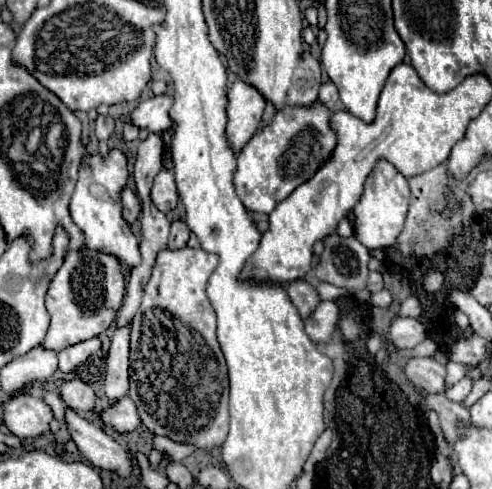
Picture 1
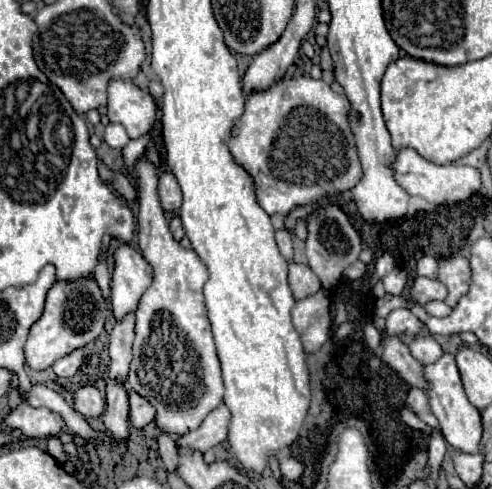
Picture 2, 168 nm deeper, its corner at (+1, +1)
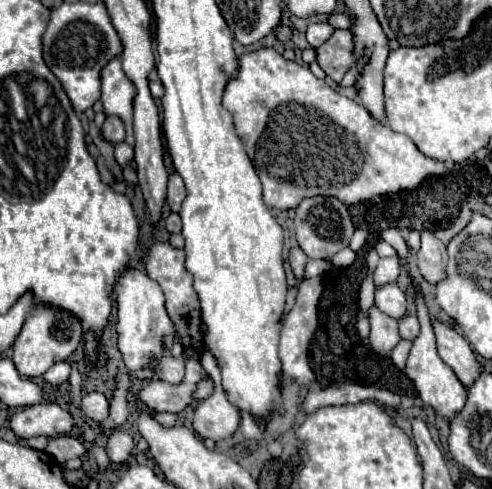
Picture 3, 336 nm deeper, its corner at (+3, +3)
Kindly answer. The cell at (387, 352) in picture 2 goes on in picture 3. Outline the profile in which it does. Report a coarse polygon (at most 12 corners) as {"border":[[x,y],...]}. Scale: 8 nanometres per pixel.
{"border":[[371,308],[371,348],[391,354],[401,342],[397,320]]}

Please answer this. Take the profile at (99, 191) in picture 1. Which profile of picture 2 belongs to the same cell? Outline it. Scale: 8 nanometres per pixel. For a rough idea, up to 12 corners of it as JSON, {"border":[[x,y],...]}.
{"border":[[129,244],[115,252],[111,306],[117,322],[135,312],[153,270]]}

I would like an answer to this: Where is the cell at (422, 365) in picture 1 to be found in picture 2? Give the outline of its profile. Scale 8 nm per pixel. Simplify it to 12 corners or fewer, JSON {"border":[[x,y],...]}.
{"border":[[433,336],[409,338],[409,350],[421,364],[443,352]]}

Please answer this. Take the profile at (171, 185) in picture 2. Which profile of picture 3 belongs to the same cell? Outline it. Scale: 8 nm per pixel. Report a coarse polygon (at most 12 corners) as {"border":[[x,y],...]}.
{"border":[[179,174],[169,176],[167,204],[179,212],[185,184]]}

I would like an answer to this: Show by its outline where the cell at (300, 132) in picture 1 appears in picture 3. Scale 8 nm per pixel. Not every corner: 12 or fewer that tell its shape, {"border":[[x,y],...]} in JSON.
{"border":[[273,48],[223,94],[269,208],[459,174]]}

